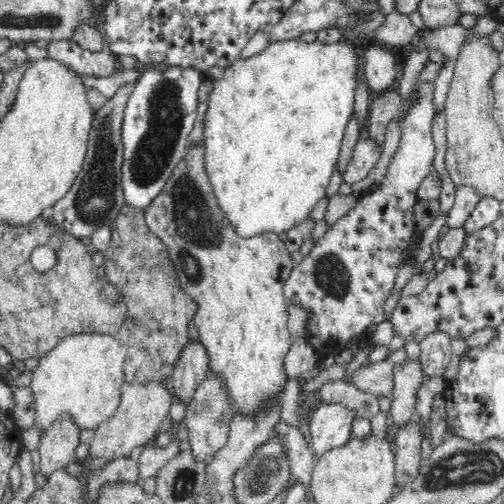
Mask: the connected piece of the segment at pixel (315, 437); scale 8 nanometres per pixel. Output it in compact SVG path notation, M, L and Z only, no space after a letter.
M314 400L318 406L308 416L312 449L317 458L336 446L344 445L351 438L351 422L356 416L346 408L330 402Z

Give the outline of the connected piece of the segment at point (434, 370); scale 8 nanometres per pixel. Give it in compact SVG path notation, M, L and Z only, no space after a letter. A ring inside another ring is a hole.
M432 330L418 341L420 345L419 363L424 376L428 378L444 376L452 360L451 342L452 337L443 330Z

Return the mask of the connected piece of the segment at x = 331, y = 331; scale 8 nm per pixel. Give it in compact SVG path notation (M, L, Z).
M426 60L426 64L420 68L413 88L412 102L401 122L399 144L384 178L356 199L354 206L336 224L328 227L323 237L304 256L299 265L292 269L286 279L284 296L308 313L307 338L317 349L326 346L346 346L351 339L364 341L367 327L385 320L381 307L392 288L398 268L407 261L418 238L413 219L413 210L418 201L418 186L434 171L435 142L431 131L435 113L434 84L442 68L443 66L432 60Z

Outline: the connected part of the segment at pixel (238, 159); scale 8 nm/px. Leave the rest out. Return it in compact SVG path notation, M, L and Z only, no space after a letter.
M284 38L270 42L269 46L255 56L242 59L238 58L233 64L224 68L224 74L219 80L212 80L209 98L206 100L209 107L205 114L205 143L206 143L206 168L210 182L214 187L216 201L224 211L227 220L240 236L254 236L258 232L270 231L283 232L300 224L310 211L325 197L325 190L330 184L330 178L334 174L336 160L338 160L343 138L350 124L354 120L354 96L356 88L363 78L364 59L358 56L358 50L353 41L341 38L338 42L323 44L318 39L307 42L302 38Z

